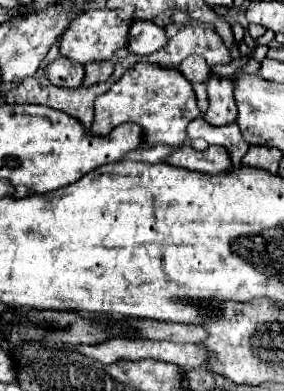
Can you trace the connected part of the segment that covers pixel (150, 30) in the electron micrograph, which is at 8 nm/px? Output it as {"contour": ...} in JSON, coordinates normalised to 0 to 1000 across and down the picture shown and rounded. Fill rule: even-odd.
{"contour":[[[468,54],[454,74],[454,110],[447,130],[475,141],[532,141],[581,120],[588,90],[574,69],[553,69],[546,59],[511,59],[511,54]]]}

